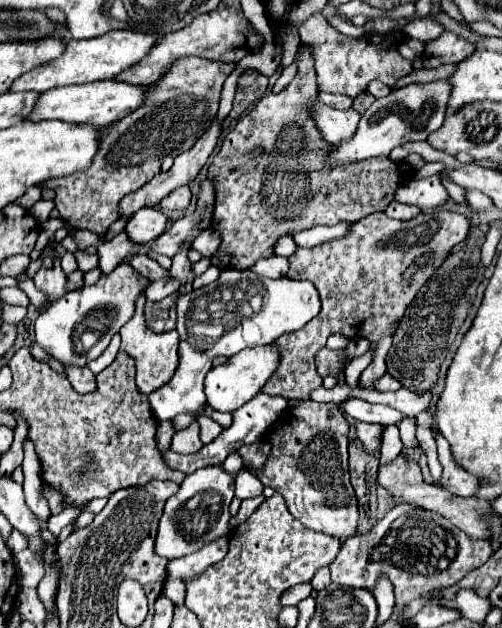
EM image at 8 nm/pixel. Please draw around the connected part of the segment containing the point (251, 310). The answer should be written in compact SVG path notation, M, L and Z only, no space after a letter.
M221 270L221 276L213 282L207 284L199 290L177 290L177 332L181 336L179 344L179 368L175 376L161 386L159 390L151 392L147 398L151 402L151 410L159 420L173 418L183 412L193 412L193 414L203 414L203 404L205 404L205 392L203 392L203 380L207 372L211 370L211 362L215 356L235 356L243 348L253 348L261 344L269 344L277 340L281 334L293 332L303 328L311 318L315 318L321 310L321 298L313 282L309 280L291 280L291 278L263 278L255 272L249 270Z

